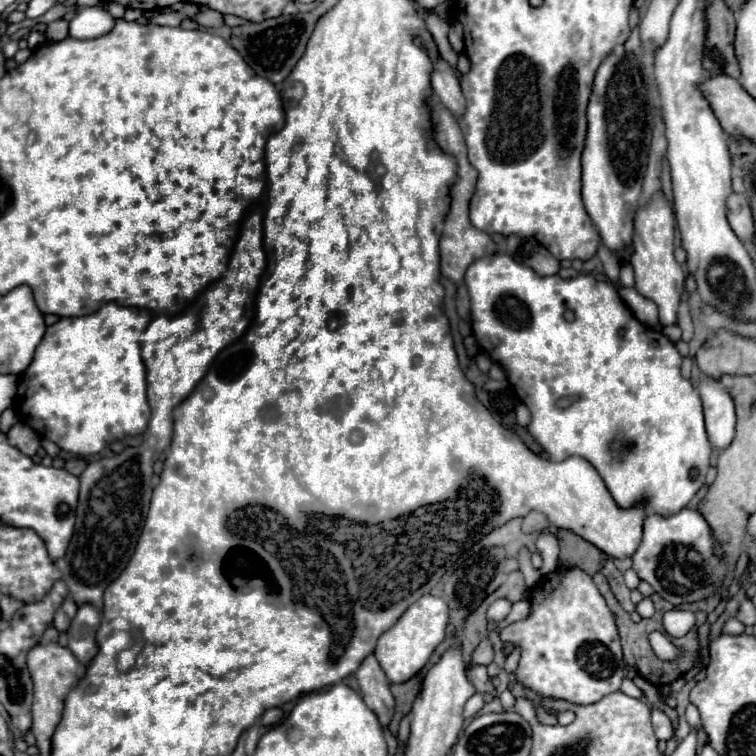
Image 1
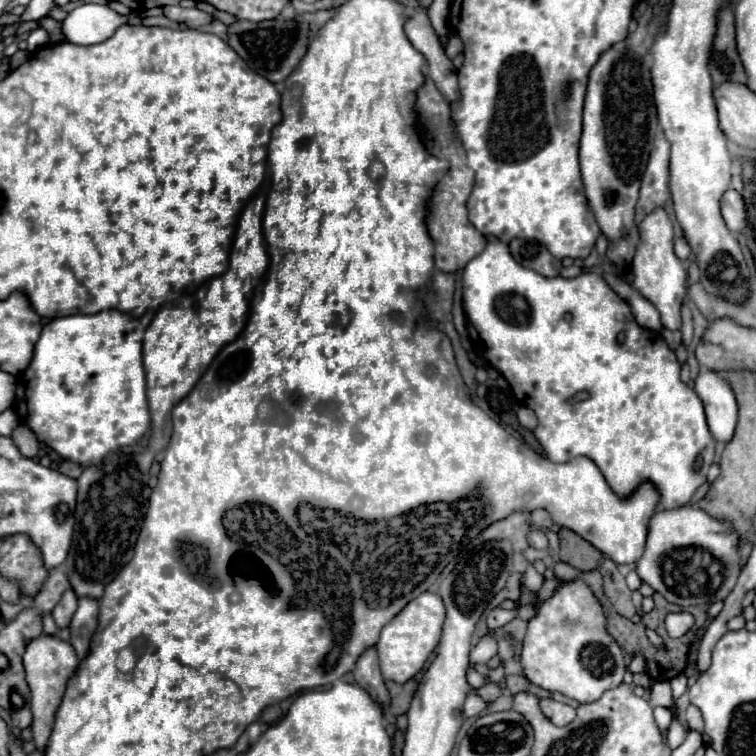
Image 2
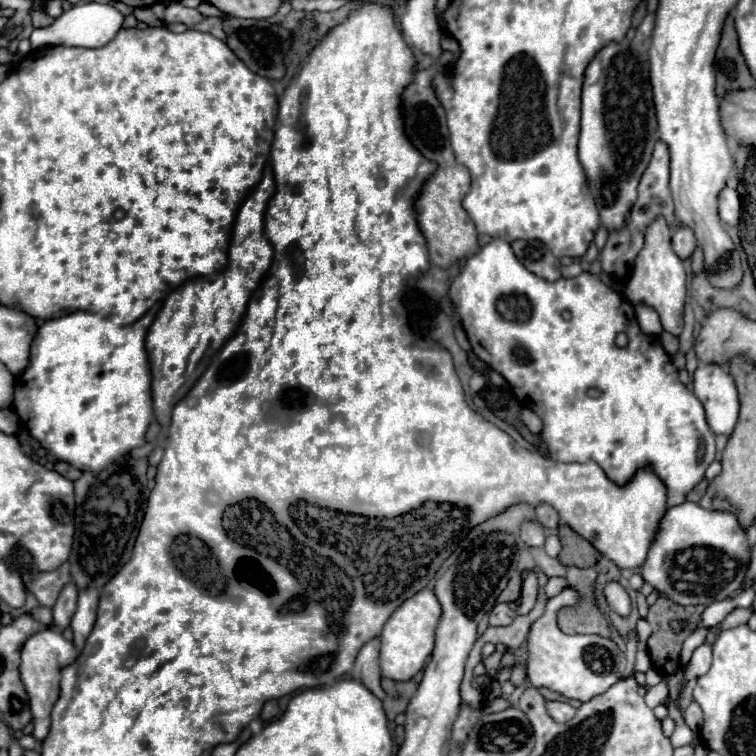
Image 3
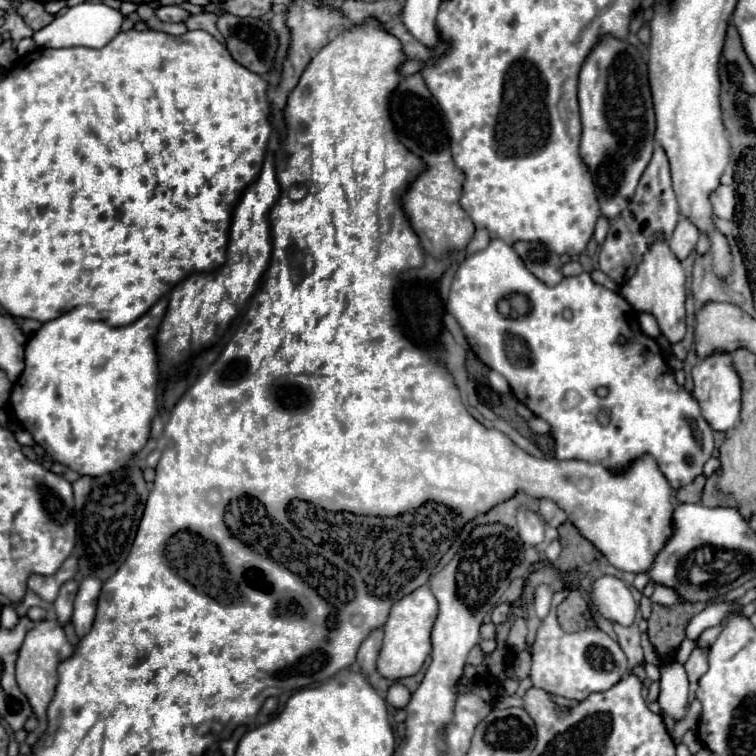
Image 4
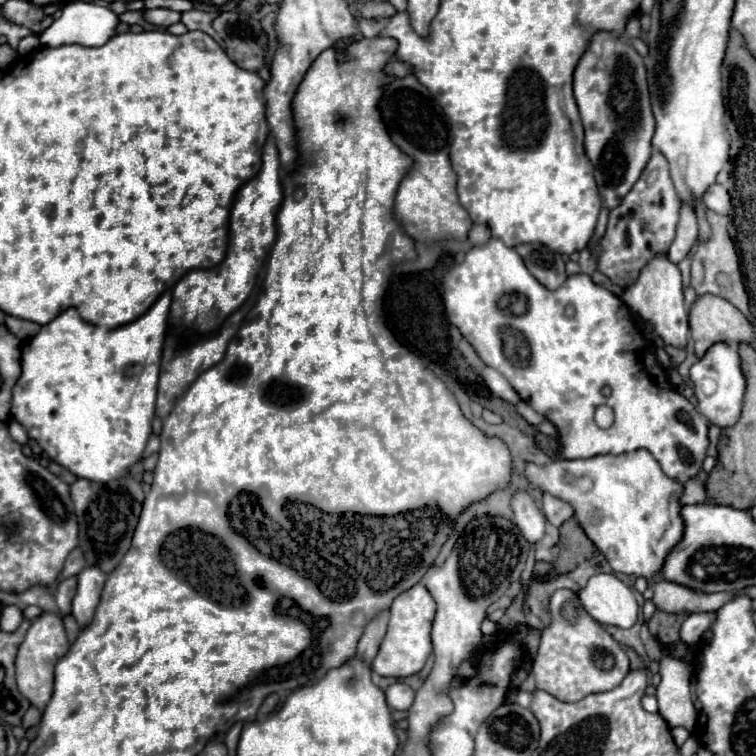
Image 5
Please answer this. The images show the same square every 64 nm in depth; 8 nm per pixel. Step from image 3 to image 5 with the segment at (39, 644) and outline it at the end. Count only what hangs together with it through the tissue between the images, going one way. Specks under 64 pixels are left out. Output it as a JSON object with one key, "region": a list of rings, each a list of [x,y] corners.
{"region":[[[42,612],[36,620],[32,620],[32,626],[28,628],[24,642],[18,648],[16,658],[16,684],[18,690],[40,710],[48,704],[52,696],[52,684],[54,684],[54,664],[60,656],[64,656],[70,648],[70,642],[64,632],[62,616],[54,612]]]}

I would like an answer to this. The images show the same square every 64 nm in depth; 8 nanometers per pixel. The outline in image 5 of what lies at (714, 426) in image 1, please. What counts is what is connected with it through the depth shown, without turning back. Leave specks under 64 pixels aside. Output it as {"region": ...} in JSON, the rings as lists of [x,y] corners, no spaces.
{"region":[[[718,342],[714,344],[692,368],[690,378],[694,382],[694,394],[698,398],[698,410],[710,420],[710,424],[716,424],[720,428],[732,426],[742,408],[742,396],[746,390],[746,380],[740,368],[740,356],[736,344]]]}

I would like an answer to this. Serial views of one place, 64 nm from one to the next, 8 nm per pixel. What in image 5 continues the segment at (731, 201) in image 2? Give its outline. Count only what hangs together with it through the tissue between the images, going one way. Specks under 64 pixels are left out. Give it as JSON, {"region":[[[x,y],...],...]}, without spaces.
{"region":[[[712,184],[708,188],[708,192],[704,192],[702,202],[706,204],[708,210],[714,210],[718,214],[728,214],[728,210],[730,210],[730,194],[720,184]]]}

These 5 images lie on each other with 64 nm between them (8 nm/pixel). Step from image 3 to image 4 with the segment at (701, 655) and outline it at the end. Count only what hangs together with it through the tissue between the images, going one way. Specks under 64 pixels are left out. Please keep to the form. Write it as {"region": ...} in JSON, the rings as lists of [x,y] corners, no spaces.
{"region":[[[704,648],[692,650],[692,654],[690,654],[690,658],[688,658],[688,662],[686,662],[684,666],[686,666],[686,672],[688,672],[690,682],[692,682],[692,684],[698,682],[698,678],[700,678],[700,676],[706,672],[706,668],[708,668],[708,650],[704,650]]]}

